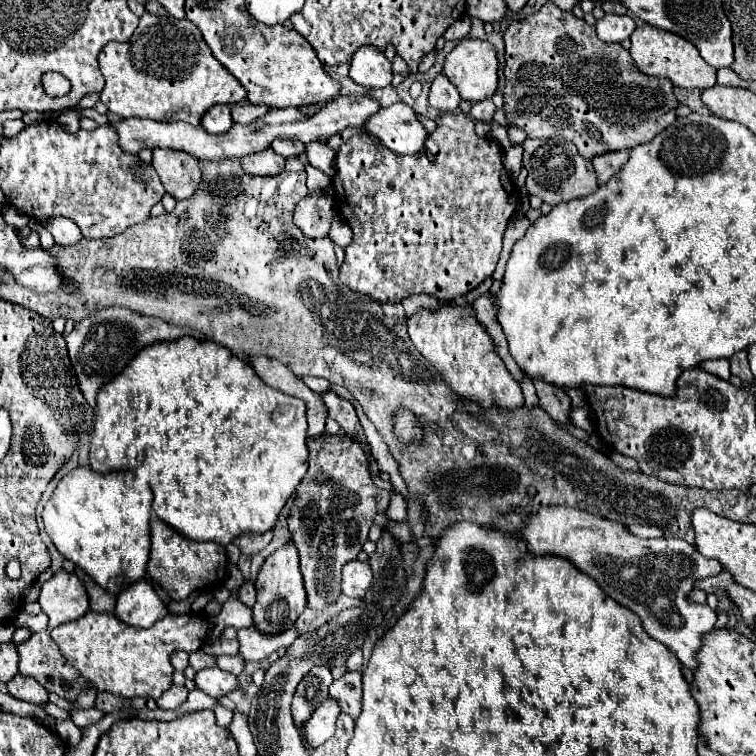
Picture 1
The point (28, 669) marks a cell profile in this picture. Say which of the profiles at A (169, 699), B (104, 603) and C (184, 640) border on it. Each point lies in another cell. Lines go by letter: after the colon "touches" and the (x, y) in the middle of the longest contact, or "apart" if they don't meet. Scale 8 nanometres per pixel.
A: apart
B: apart
C: touches (68, 661)

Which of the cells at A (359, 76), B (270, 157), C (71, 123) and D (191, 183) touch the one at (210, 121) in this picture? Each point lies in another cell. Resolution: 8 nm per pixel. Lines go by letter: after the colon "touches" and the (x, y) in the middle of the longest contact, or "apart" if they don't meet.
A: apart
B: apart
C: apart
D: apart

